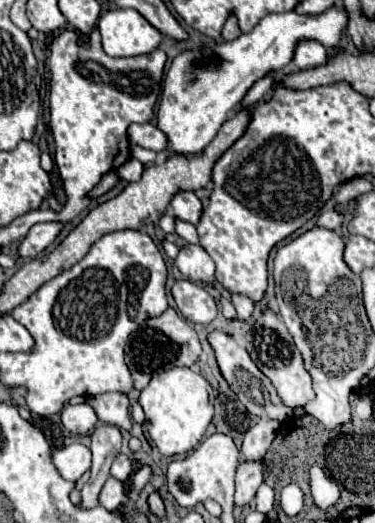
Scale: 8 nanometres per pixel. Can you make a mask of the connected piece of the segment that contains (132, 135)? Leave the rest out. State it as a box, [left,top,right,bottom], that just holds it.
[127,123,166,153]

